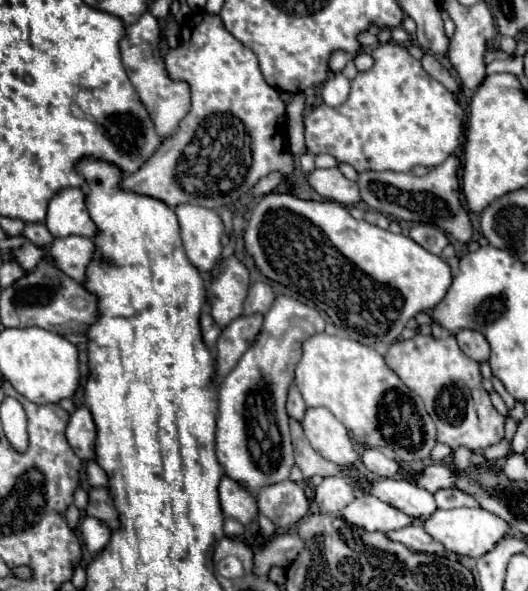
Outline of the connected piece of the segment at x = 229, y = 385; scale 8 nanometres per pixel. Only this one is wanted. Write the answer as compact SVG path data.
M278 295L270 311L264 315L264 325L256 341L218 389L220 409L216 421L216 455L224 473L244 485L252 495L266 485L290 477L294 449L286 413L288 385L294 383L294 369L298 363L296 359L302 353L302 341L322 331L324 319L314 307L290 295Z

